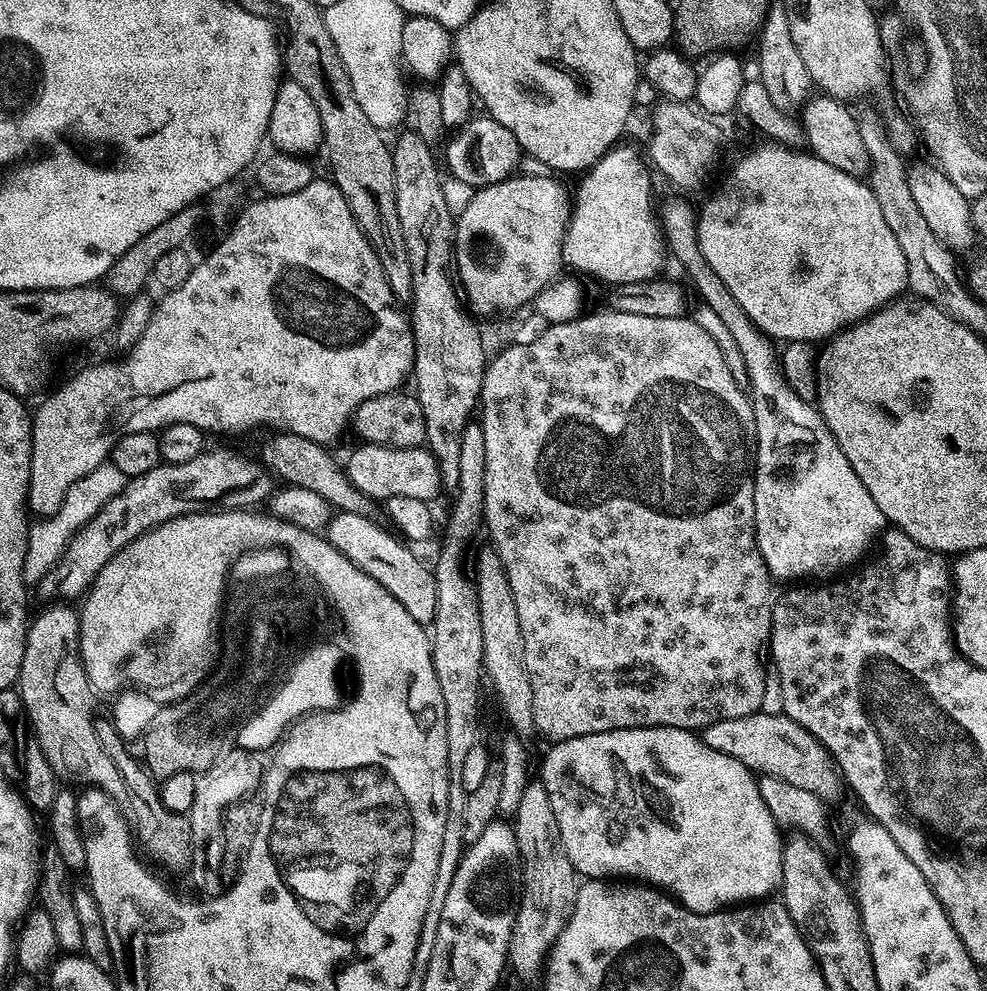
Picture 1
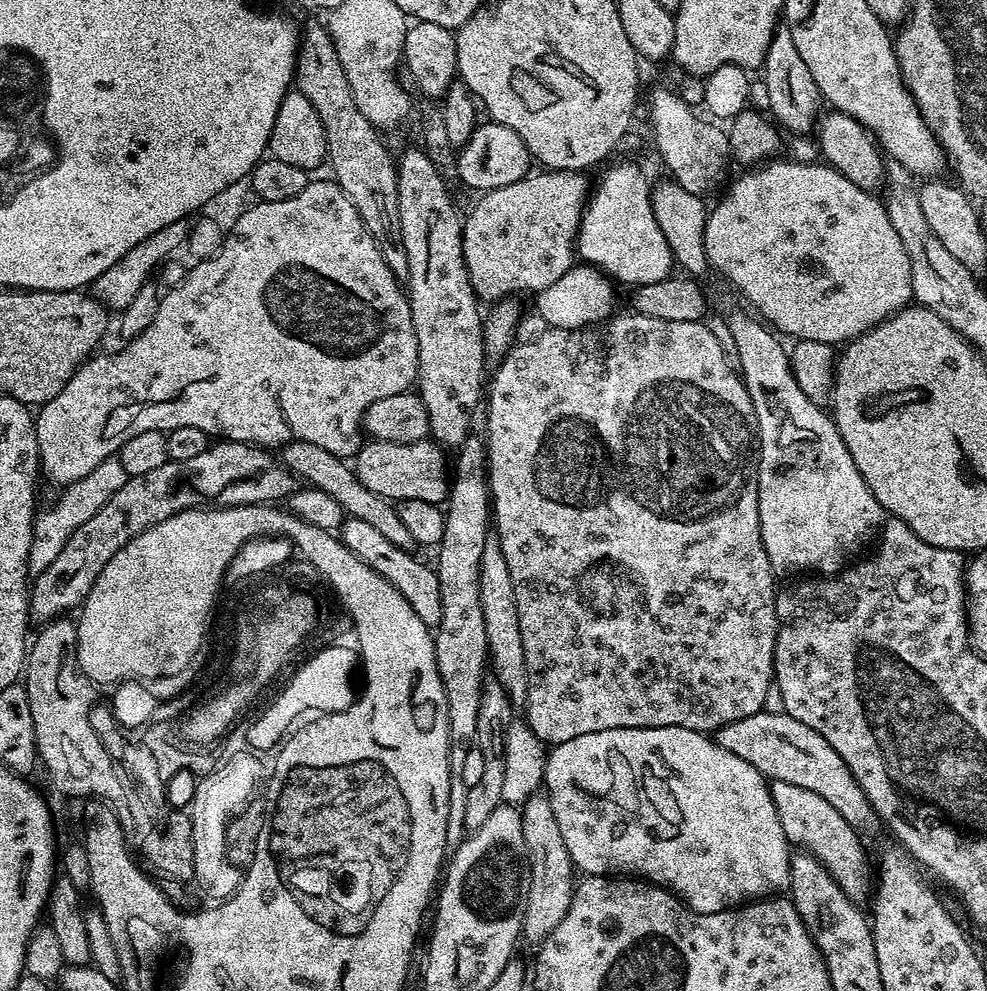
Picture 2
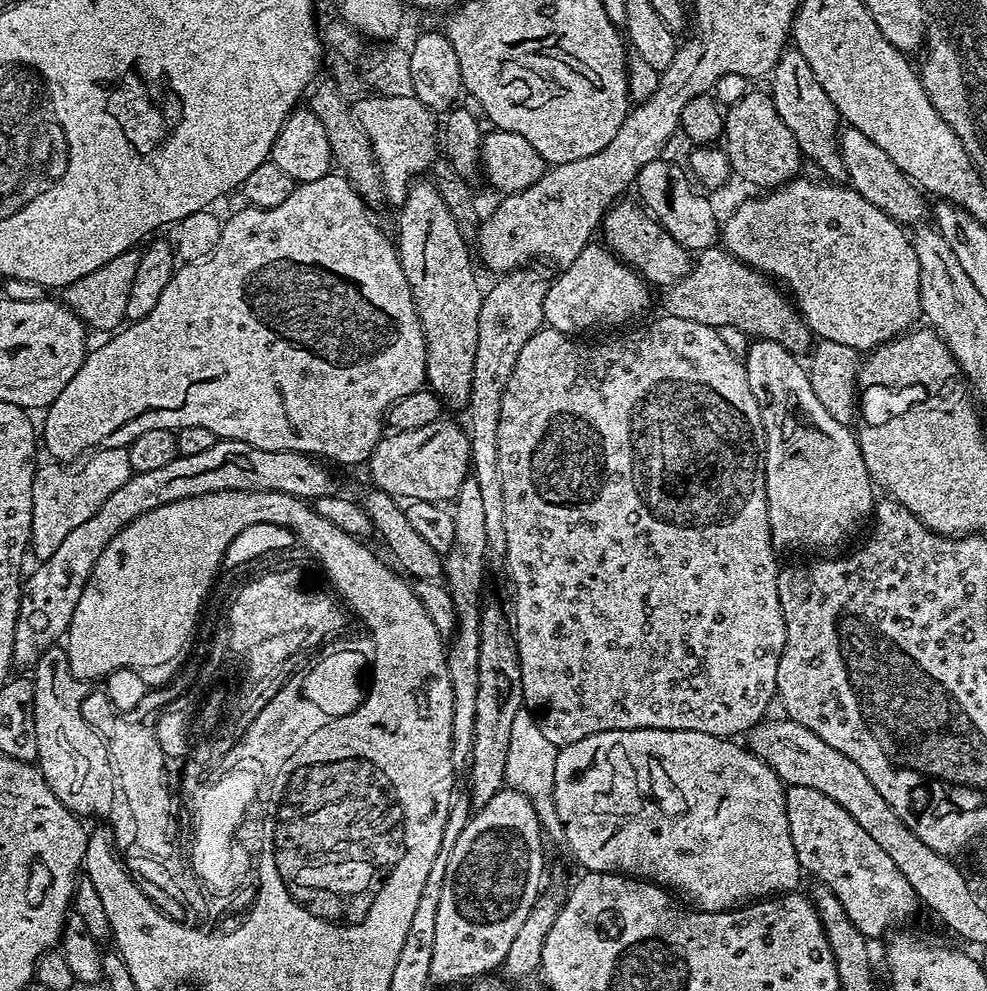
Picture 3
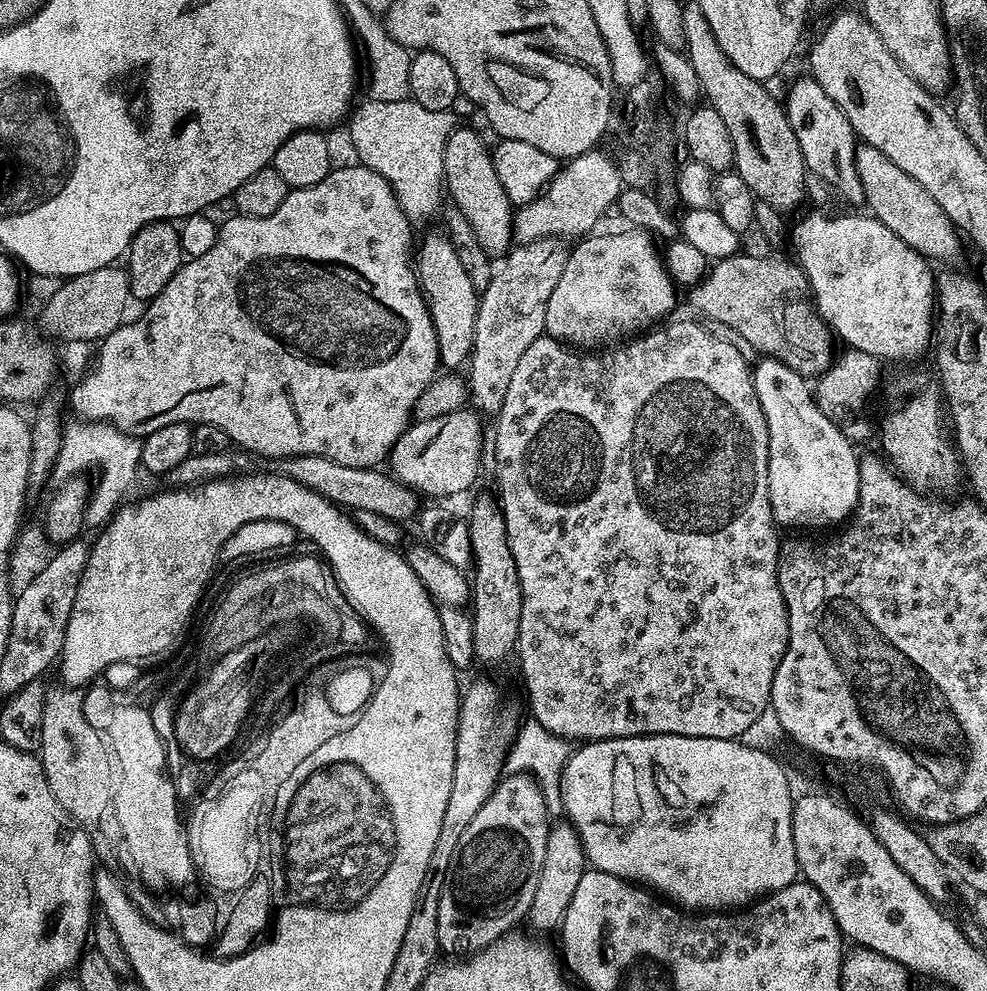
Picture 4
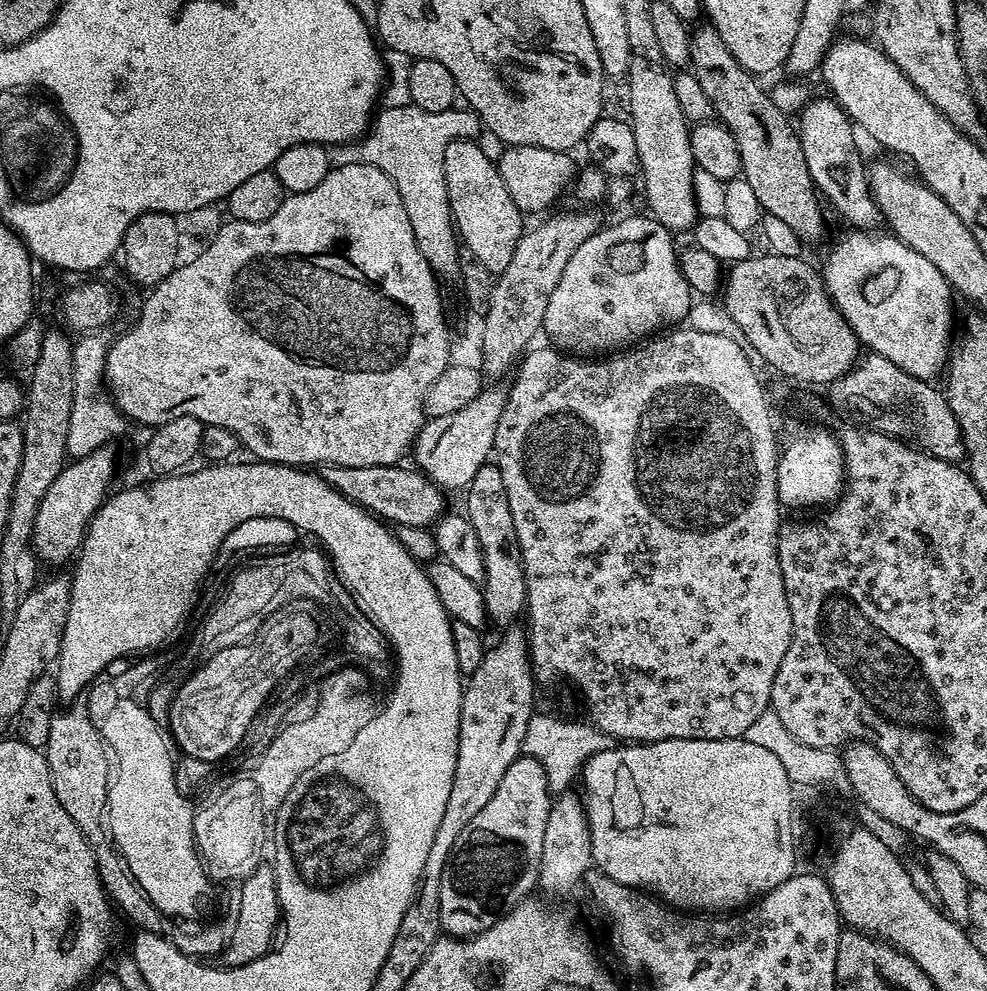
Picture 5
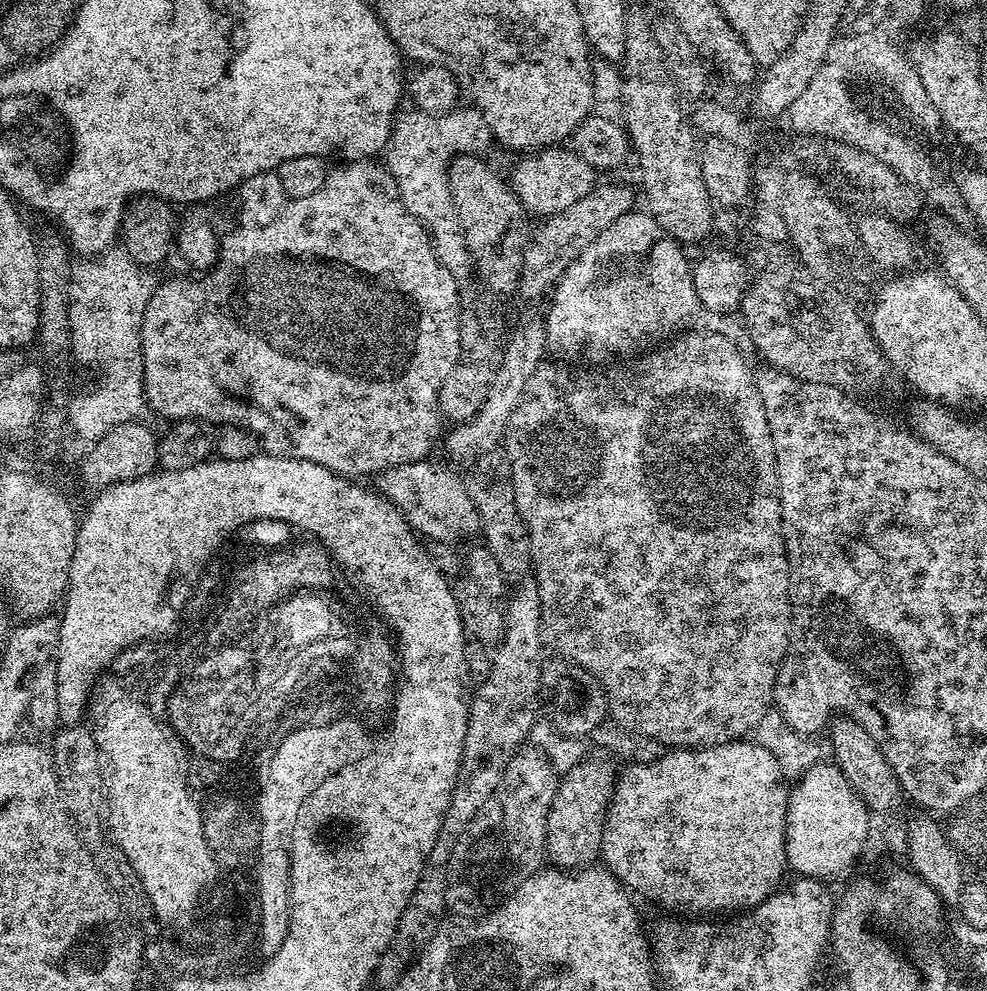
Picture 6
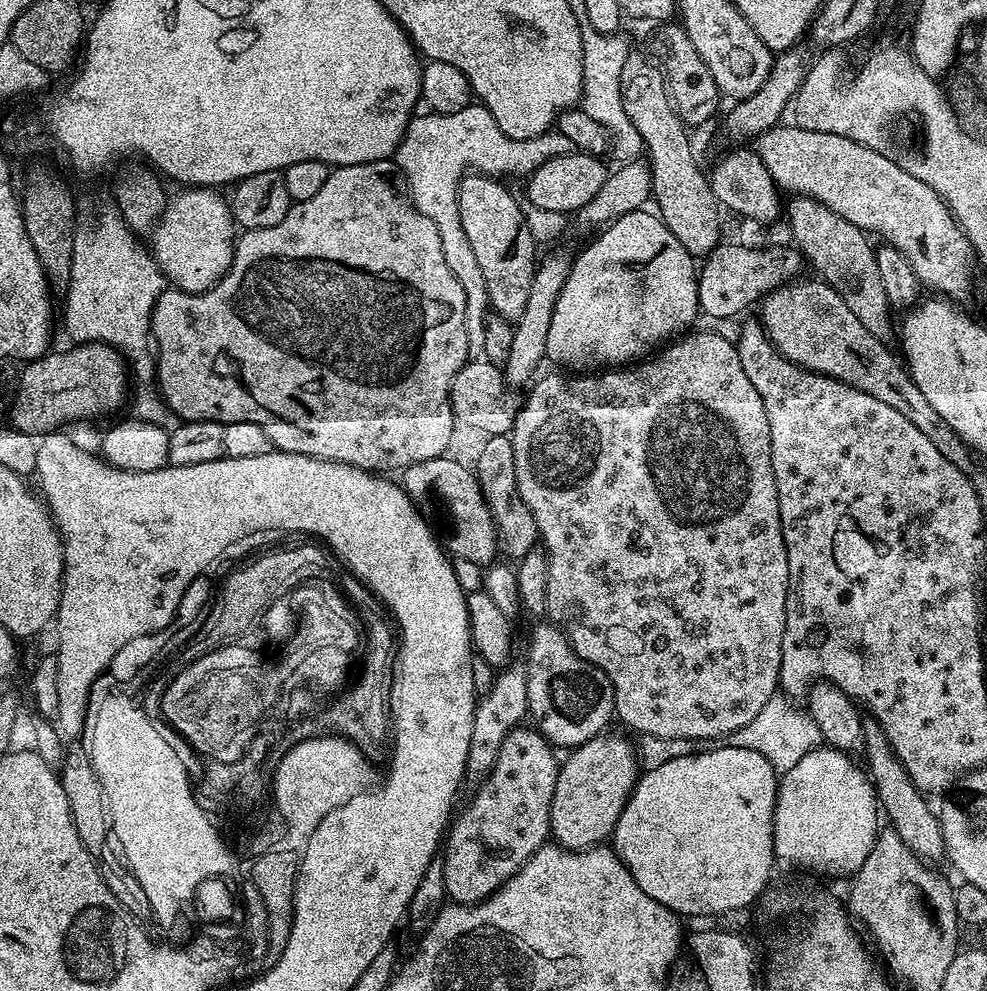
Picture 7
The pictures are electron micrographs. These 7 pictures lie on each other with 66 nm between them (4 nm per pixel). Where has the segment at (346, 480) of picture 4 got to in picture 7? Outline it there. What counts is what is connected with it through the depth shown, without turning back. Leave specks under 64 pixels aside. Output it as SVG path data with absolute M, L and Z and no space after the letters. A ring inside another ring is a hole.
M445 454L405 468L399 473L398 483L421 509L436 508L437 514L444 519L442 544L449 557L467 558L469 562L487 566L498 556L496 523L490 514L490 506L484 501L475 471L450 457Z

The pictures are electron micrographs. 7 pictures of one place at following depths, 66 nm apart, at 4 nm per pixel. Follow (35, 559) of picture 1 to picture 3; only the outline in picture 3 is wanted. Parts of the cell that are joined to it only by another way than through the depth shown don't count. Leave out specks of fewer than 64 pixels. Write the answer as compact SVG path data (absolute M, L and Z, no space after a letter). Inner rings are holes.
M127 447L97 448L75 466L48 462L45 468L44 465L37 467L32 487L31 555L39 561L50 558L50 554L58 550L62 538L66 538L74 526L90 518L90 514L94 514L98 506L102 506L102 502L133 475Z

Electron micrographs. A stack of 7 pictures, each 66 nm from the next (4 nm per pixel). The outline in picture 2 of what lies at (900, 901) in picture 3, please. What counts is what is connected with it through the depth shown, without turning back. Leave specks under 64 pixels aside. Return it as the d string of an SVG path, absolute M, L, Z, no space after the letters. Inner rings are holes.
M771 781L774 810L778 810L778 822L782 822L782 830L786 834L789 845L799 846L809 852L842 886L842 890L850 899L864 902L870 896L870 880L868 884L868 852L860 841L861 833L853 828L826 798L821 798L811 790L802 790L802 786L794 786L791 782Z

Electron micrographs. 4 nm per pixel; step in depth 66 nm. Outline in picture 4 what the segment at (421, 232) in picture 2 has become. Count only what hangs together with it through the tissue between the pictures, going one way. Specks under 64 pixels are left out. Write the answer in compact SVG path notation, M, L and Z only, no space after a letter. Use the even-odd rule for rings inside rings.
M443 231L436 232L433 236L424 236L421 240L419 237L414 248L414 267L416 280L434 322L441 365L448 370L463 369L472 354L476 311L480 305L474 282L470 282L462 261L458 259L454 246Z

